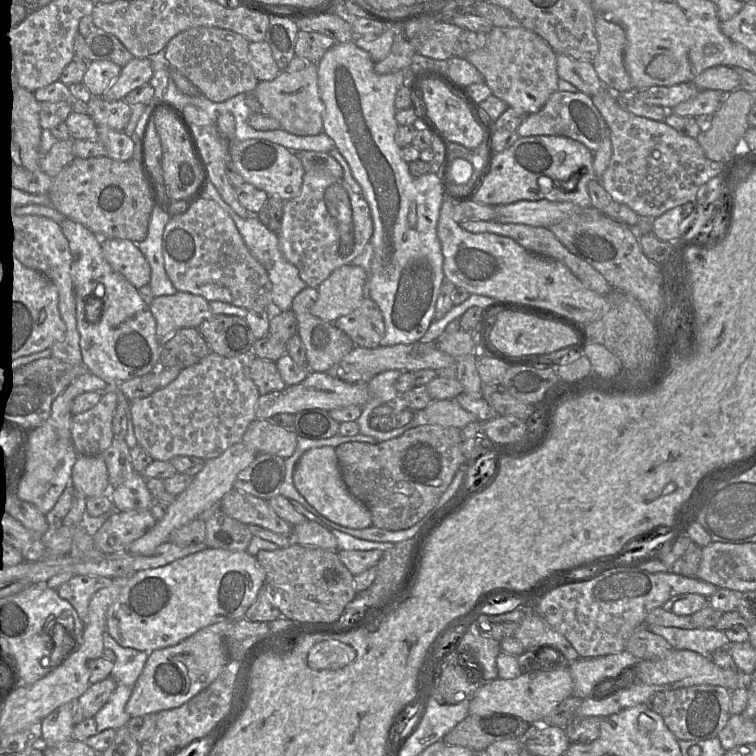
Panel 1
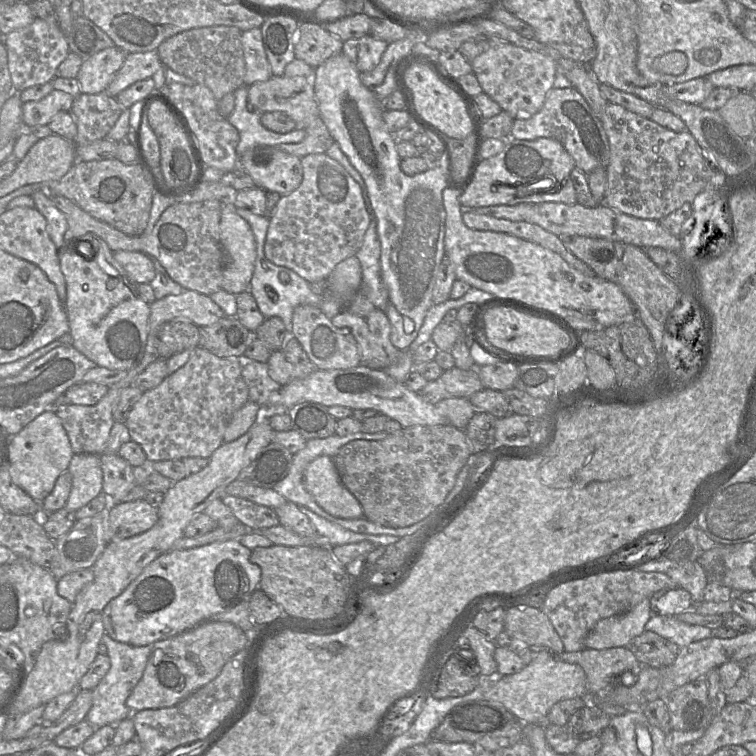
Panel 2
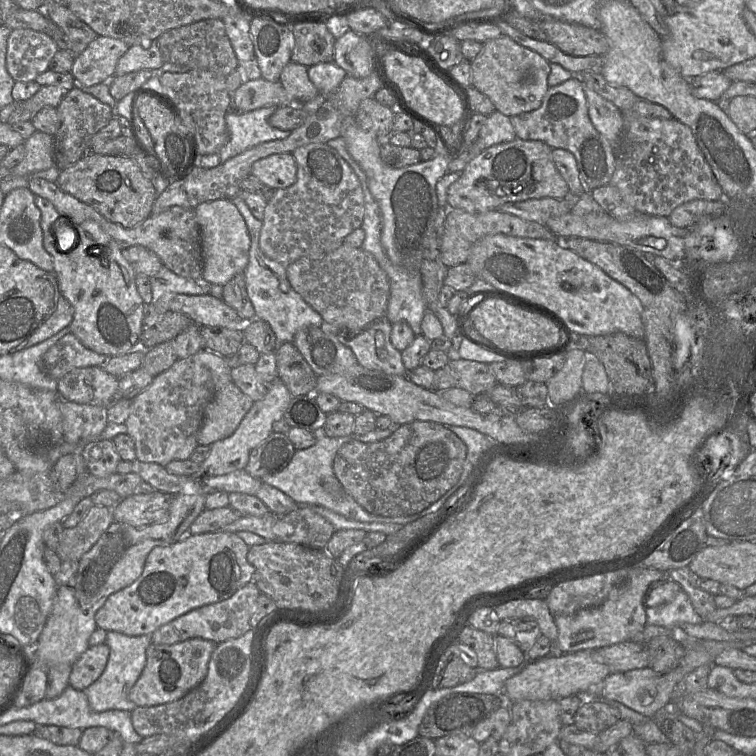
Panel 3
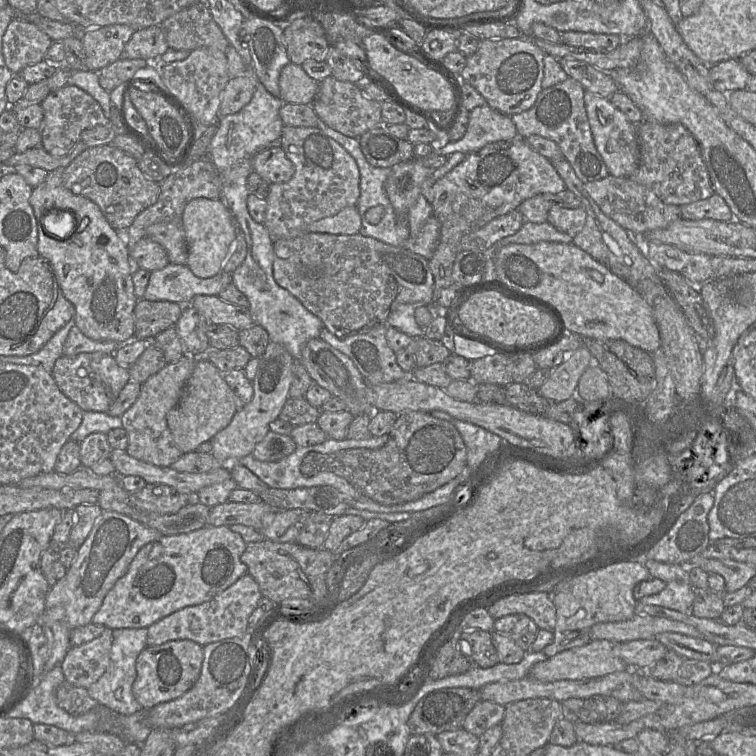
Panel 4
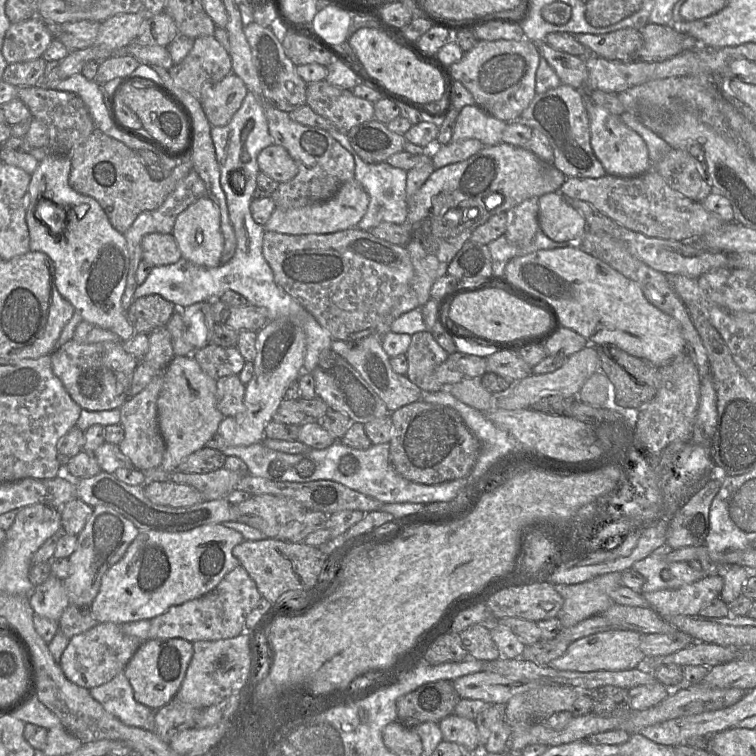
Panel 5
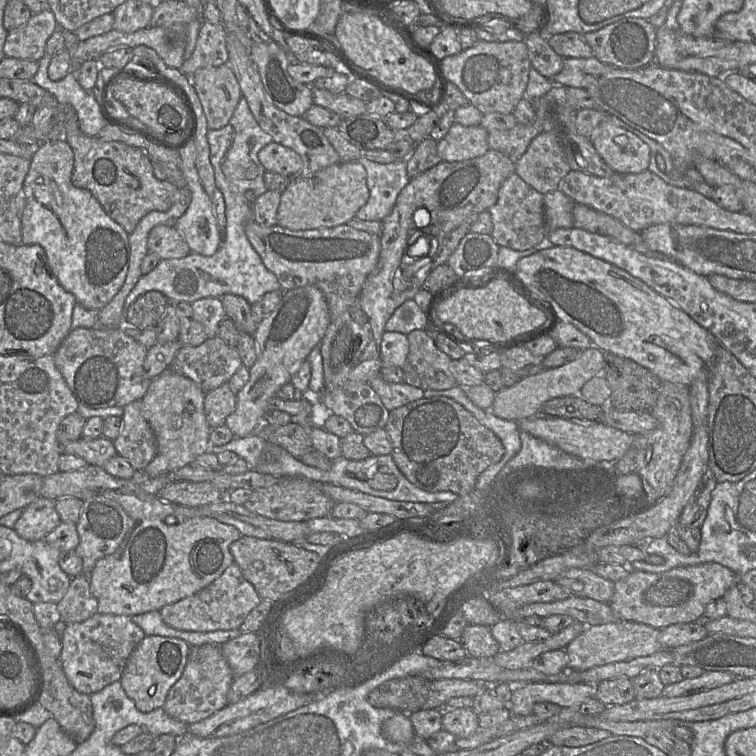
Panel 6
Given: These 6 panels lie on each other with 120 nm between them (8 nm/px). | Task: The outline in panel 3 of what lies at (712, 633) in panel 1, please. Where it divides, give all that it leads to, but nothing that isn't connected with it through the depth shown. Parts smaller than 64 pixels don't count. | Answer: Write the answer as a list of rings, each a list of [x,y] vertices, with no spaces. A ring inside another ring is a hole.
[[[684,590],[669,603],[658,607],[646,607],[647,624],[664,627],[670,631],[686,624],[701,624],[702,617],[694,610]]]

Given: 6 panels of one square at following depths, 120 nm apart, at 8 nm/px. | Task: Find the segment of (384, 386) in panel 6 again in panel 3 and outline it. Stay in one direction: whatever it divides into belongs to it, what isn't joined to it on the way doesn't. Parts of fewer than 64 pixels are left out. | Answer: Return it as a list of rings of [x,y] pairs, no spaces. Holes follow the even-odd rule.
[[[383,318],[363,331],[349,331],[322,321],[325,333],[333,333],[338,340],[350,348],[357,363],[362,367],[387,374],[406,376],[401,351],[391,343],[392,324]]]

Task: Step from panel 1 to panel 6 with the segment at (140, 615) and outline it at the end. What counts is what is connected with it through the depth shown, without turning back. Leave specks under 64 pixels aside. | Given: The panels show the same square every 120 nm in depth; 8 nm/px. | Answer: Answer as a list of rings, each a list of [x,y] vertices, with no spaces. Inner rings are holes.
[[[155,517],[142,521],[130,520],[130,528],[117,550],[98,560],[88,576],[91,593],[98,602],[98,613],[131,617],[160,610],[168,604],[199,592],[234,563],[229,547],[241,536],[234,526],[223,524],[212,517],[183,519],[173,525]]]

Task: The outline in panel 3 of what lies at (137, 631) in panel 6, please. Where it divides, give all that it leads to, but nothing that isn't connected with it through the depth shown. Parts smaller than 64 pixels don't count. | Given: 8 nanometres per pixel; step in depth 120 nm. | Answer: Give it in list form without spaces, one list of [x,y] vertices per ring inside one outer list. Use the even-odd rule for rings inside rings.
[[[106,643],[90,646],[72,665],[69,685],[83,691],[95,682],[105,670],[109,653]]]

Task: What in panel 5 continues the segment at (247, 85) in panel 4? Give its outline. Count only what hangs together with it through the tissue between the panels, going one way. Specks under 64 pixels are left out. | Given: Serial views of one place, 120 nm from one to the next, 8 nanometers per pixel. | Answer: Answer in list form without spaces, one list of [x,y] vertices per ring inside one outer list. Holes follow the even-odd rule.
[[[234,73],[206,91],[199,101],[210,125],[227,125],[241,107],[247,93],[245,83]]]

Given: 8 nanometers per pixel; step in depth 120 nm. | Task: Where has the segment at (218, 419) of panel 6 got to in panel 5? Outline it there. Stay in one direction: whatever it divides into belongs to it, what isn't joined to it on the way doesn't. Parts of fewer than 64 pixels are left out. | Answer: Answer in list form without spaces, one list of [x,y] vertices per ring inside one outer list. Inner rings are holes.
[[[238,375],[216,380],[216,404],[224,417],[235,416],[244,411],[245,385]]]

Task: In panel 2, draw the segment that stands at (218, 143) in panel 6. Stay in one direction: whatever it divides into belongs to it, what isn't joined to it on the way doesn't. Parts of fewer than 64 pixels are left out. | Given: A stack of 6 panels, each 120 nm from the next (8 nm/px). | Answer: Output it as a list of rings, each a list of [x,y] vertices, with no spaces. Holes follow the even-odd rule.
[[[242,86],[234,92],[235,107],[232,114],[227,118],[240,136],[239,144],[236,148],[238,158],[250,148],[257,146],[279,146],[284,143],[301,142],[306,131],[303,128],[296,128],[285,134],[280,134],[268,130],[261,123],[259,112],[250,112],[248,105],[248,87]]]

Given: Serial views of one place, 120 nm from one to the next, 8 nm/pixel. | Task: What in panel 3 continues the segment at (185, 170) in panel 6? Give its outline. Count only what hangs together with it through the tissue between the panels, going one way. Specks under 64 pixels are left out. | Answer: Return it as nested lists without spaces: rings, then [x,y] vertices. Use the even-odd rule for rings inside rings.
[[[231,199],[205,202],[194,208],[200,229],[203,255],[203,281],[212,285],[225,285],[244,273],[249,262],[250,235],[247,225]]]

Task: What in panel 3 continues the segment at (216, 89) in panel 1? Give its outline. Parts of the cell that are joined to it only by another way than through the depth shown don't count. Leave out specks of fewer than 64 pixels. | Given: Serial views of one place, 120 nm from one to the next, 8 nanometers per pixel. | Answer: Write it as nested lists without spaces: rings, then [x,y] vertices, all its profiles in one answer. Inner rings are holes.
[[[206,19],[170,29],[158,37],[157,44],[164,62],[181,67],[207,70],[223,77],[229,76],[239,67],[237,57],[221,19]]]

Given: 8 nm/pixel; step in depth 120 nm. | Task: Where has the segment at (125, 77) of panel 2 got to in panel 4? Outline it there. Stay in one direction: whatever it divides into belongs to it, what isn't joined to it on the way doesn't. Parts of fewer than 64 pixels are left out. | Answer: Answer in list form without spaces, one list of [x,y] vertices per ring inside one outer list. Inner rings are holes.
[[[154,25],[134,31],[121,58],[156,62],[168,49],[161,26]]]

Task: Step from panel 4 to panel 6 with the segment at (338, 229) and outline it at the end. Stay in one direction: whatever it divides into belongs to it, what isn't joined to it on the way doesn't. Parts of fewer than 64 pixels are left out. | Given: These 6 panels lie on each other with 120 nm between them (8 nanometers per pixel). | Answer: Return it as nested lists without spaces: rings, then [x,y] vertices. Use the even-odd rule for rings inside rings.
[[[340,161],[321,169],[311,178],[291,178],[289,186],[281,194],[277,225],[290,230],[310,230],[347,224],[356,217],[369,196],[364,166],[356,161]]]

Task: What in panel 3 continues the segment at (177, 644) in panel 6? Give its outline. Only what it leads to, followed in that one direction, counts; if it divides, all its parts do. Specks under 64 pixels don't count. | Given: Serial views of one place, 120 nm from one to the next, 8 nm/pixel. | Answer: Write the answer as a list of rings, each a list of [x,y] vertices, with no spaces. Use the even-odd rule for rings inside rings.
[[[190,638],[175,644],[153,644],[146,649],[145,667],[129,692],[129,699],[140,707],[170,703],[184,697],[207,675],[208,662],[216,645],[211,640]]]

